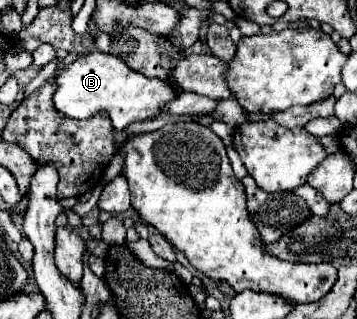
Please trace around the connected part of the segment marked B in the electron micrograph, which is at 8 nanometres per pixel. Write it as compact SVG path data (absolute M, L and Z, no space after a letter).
M98 49L88 51L88 55L80 55L74 63L68 63L58 69L54 83L56 91L52 101L56 111L70 119L90 119L92 115L106 113L116 131L124 129L132 121L142 121L158 115L162 105L176 97L176 91L164 81L148 79L132 71L118 57L102 53Z

